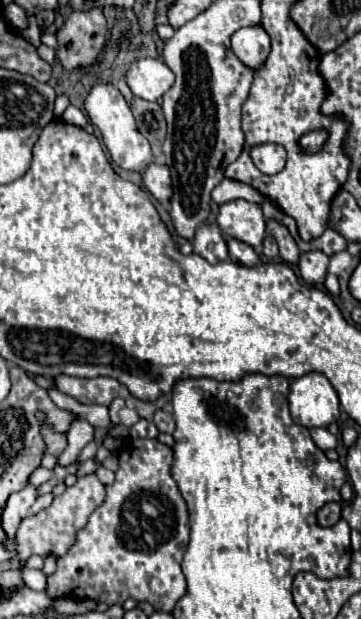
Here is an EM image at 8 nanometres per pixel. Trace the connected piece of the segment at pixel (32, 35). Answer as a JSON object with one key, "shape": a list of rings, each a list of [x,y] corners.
{"shape":[[[36,16],[29,17],[29,26],[25,29],[25,32],[22,32],[22,36],[27,38],[27,41],[31,42],[36,48],[40,46],[40,27],[37,23]]]}

